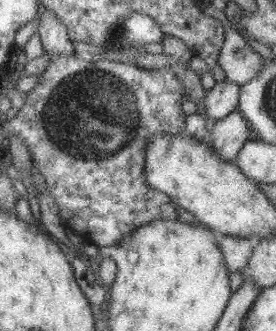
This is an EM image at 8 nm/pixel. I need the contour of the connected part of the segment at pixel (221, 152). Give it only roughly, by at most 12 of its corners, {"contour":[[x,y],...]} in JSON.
{"contour":[[237,110],[214,122],[207,143],[235,161],[253,137]]}

